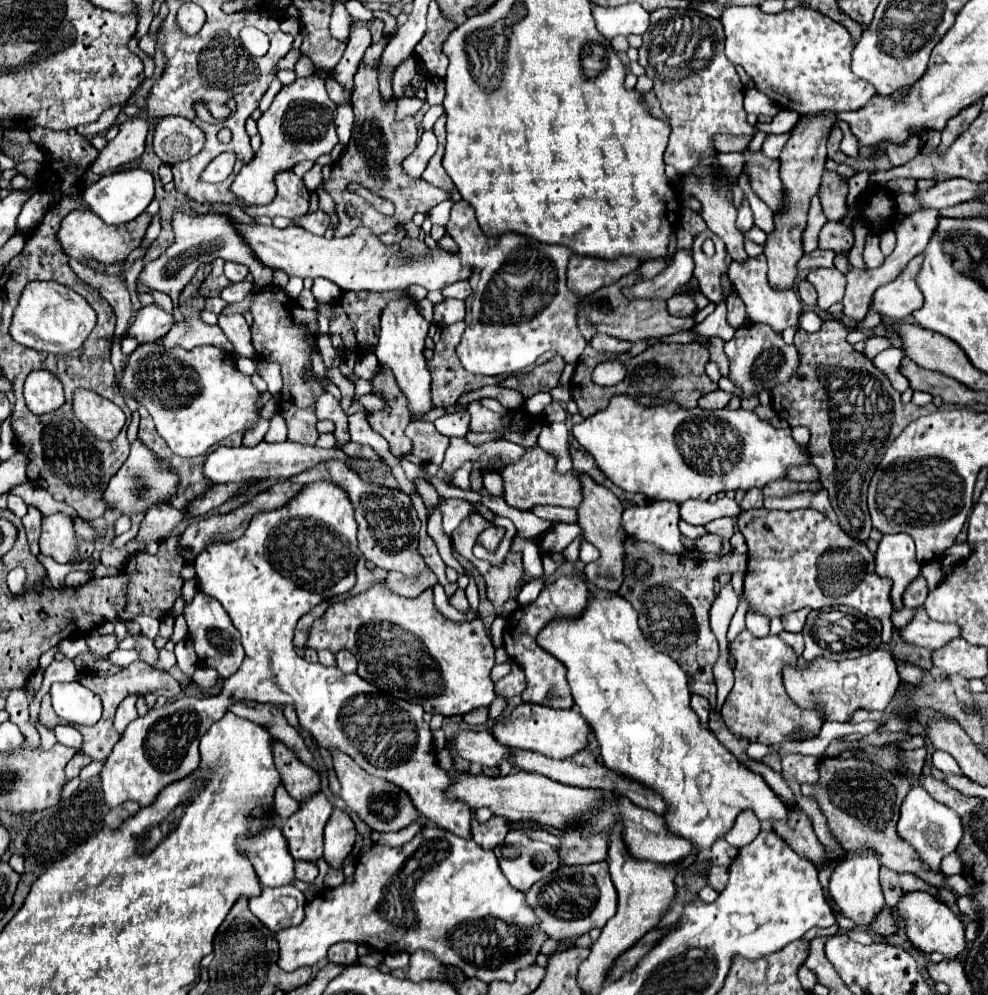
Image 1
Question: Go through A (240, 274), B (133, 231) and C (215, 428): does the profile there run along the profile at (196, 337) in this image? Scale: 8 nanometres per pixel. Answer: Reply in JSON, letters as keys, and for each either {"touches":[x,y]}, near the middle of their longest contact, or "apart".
{"A":"apart","B":"apart","C":{"touches":[193,347]}}

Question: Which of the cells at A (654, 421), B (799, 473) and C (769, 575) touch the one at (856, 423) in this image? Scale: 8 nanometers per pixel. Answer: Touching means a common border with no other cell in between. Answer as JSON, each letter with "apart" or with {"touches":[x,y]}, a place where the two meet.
{"A":{"touches":[808,455]},"B":{"touches":[816,470]},"C":{"touches":[849,535]}}

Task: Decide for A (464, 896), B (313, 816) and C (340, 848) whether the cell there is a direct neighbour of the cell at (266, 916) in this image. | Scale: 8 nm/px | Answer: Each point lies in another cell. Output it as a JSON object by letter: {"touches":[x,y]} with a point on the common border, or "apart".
{"A":{"touches":[296,924]},"B":"apart","C":"apart"}

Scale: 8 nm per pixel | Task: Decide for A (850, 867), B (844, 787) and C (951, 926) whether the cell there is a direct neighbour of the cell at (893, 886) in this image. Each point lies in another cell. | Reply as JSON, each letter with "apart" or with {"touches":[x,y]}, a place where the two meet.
{"A":{"touches":[881,887]},"B":{"touches":[912,873]},"C":{"touches":[915,890]}}

